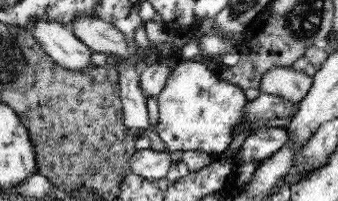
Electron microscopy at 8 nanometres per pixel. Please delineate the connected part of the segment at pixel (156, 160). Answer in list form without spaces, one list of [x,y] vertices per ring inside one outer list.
[[[149,148],[136,151],[129,164],[132,173],[157,183],[157,180],[167,177],[172,162],[170,153],[161,153]]]

